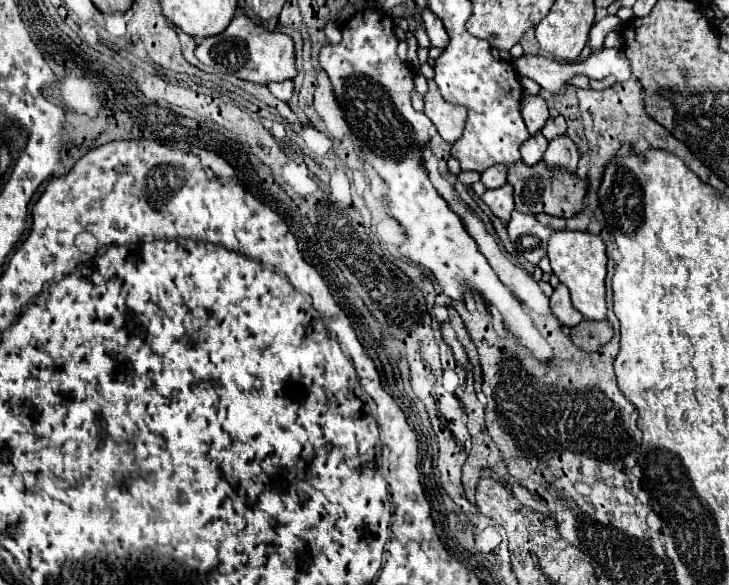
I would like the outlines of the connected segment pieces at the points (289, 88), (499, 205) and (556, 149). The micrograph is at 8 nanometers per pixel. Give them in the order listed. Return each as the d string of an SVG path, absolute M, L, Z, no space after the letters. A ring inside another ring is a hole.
M288 80L288 82L284 82L284 84L268 84L268 88L270 88L270 92L272 92L276 98L288 102L288 100L292 98L292 92L294 92L294 82Z
M504 184L502 188L486 190L482 200L492 210L492 214L498 216L504 224L510 220L510 212L514 210L514 198L512 198L512 186L510 184Z
M562 134L554 140L550 140L548 150L544 152L544 160L550 166L560 166L560 168L566 168L570 172L576 172L580 152L578 152L576 144L566 134Z

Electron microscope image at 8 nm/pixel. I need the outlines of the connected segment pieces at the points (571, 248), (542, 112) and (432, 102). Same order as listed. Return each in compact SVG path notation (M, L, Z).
M556 230L548 240L548 258L552 272L560 278L562 284L570 288L574 308L586 320L604 320L606 318L606 244L600 236L590 232L576 232L576 230Z
M524 92L520 110L522 110L522 118L524 118L530 134L536 134L538 130L542 130L542 126L546 124L546 120L550 117L546 100L540 94L534 96L534 94Z
M428 80L428 92L424 94L424 112L434 122L434 126L438 128L438 134L446 142L452 144L462 136L462 130L468 118L468 108L452 106L450 102L446 102L434 80Z

